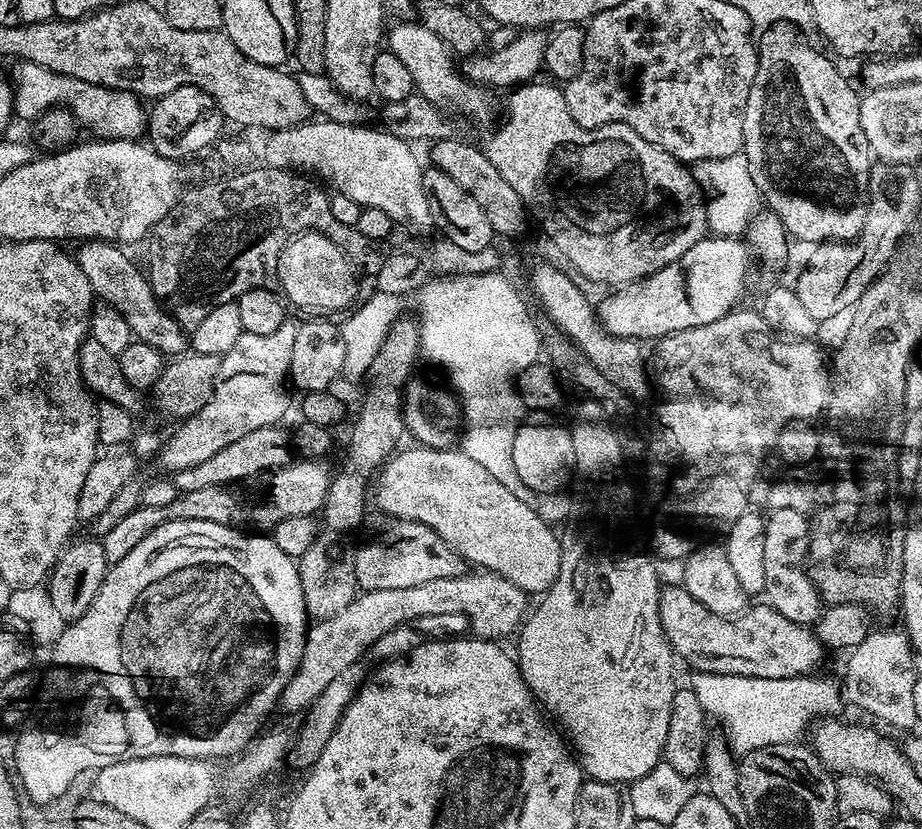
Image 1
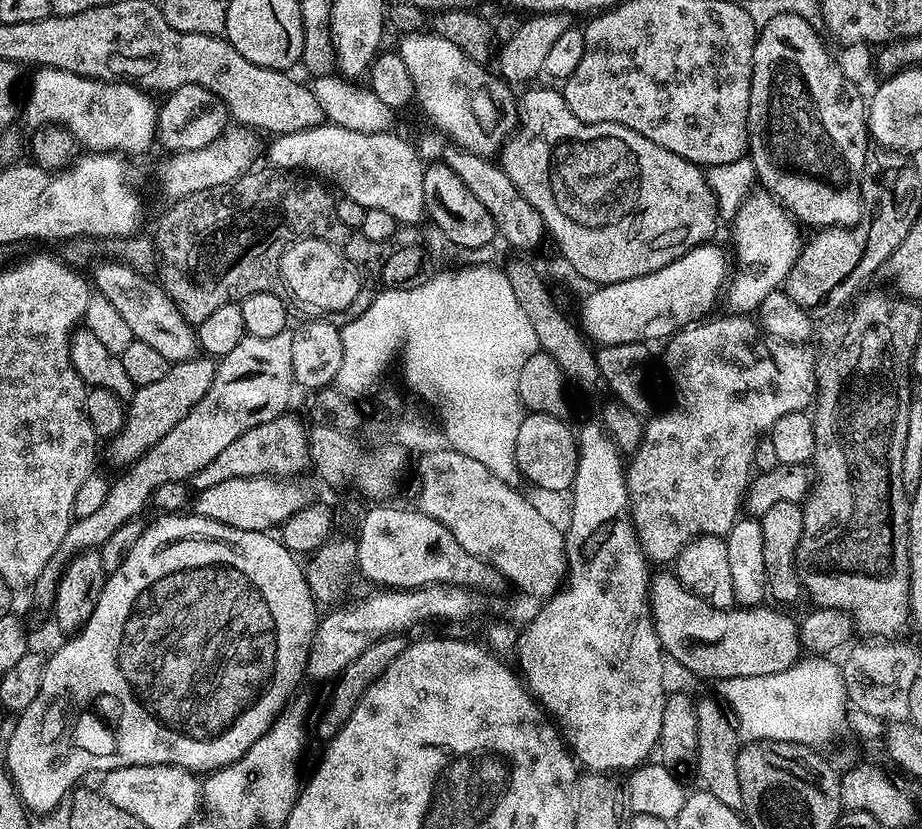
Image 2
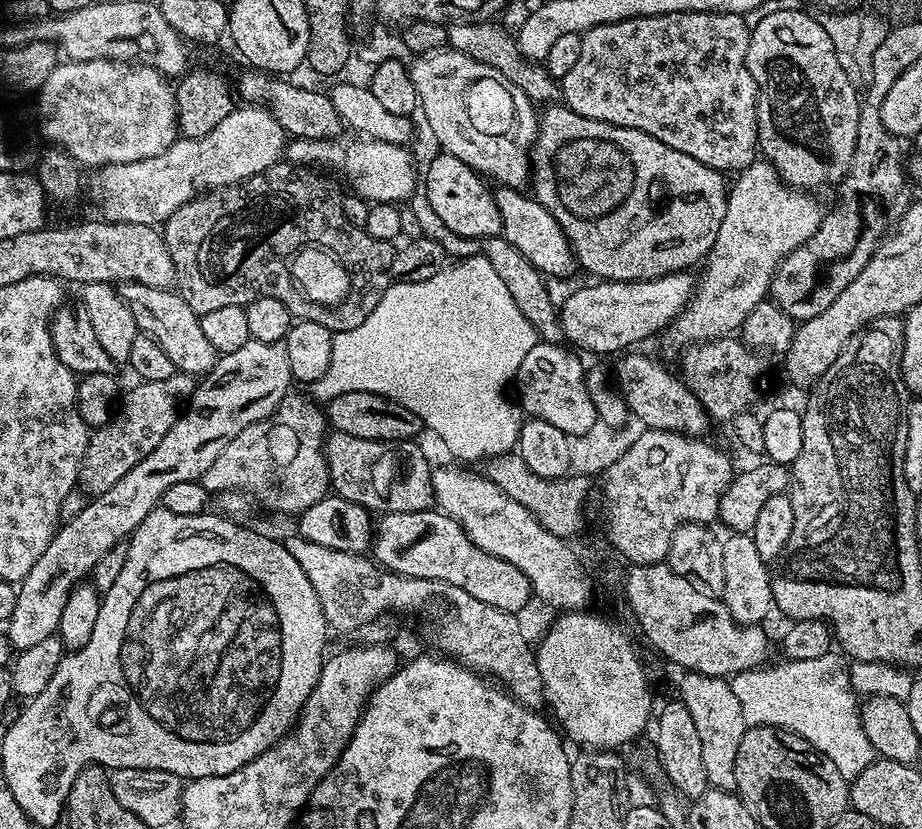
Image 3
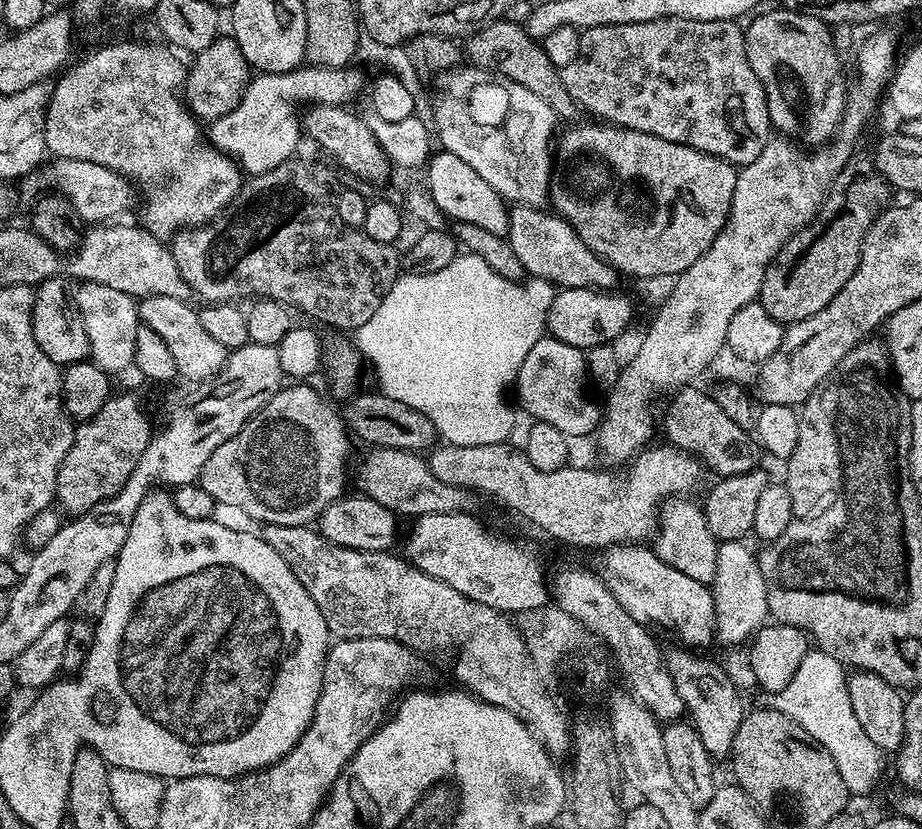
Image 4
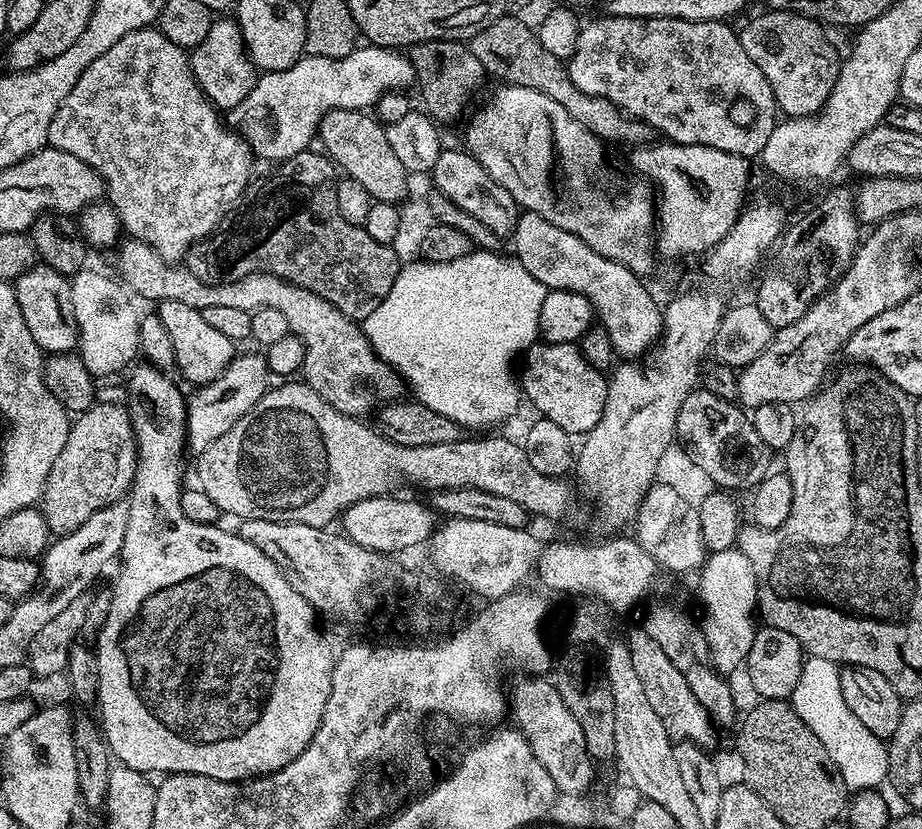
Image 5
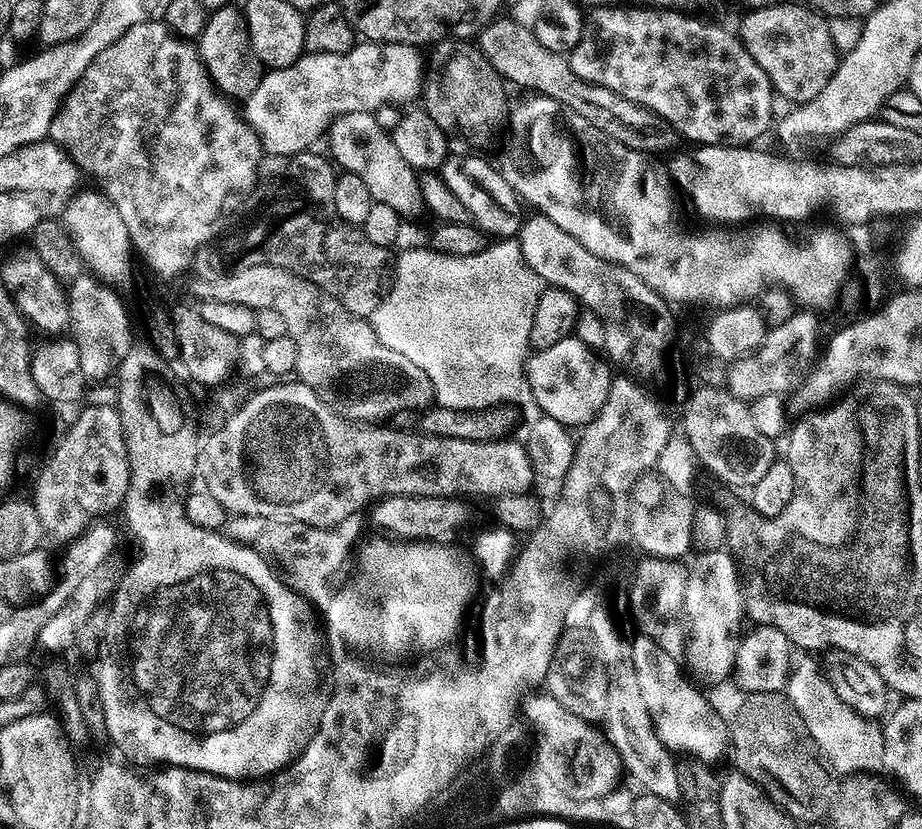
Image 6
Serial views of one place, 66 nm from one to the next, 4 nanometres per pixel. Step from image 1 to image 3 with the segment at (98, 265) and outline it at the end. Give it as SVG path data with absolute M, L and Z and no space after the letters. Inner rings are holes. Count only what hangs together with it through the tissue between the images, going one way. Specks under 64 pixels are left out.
M124 282L118 291L122 302L130 306L130 314L134 314L137 329L152 336L162 350L174 362L177 372L184 372L187 376L203 377L212 371L216 365L218 354L214 346L210 346L209 339L202 331L200 317L181 298L180 293L172 288L151 288L142 286L142 282Z

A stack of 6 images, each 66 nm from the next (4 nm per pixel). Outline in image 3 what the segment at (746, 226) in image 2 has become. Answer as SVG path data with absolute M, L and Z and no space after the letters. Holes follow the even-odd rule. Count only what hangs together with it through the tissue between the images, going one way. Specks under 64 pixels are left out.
M757 158L752 161L750 167L744 169L735 177L736 181L731 181L728 189L728 205L726 206L726 218L722 218L722 226L718 226L718 238L714 238L714 246L709 250L706 259L703 261L702 269L704 273L698 276L698 283L695 285L691 298L688 300L688 305L676 315L675 320L668 325L666 329L666 337L672 344L680 344L679 346L687 346L690 344L702 344L705 340L717 340L720 336L726 336L735 333L737 329L743 325L746 314L750 314L750 310L754 310L754 306L758 306L758 302L762 302L769 295L769 288L772 279L775 276L776 268L783 262L784 259L796 248L802 246L813 234L819 229L819 224L822 223L825 216L825 209L820 209L820 204L815 200L815 195L809 194L807 191L792 188L778 174L778 170L774 165L768 163L763 158Z

